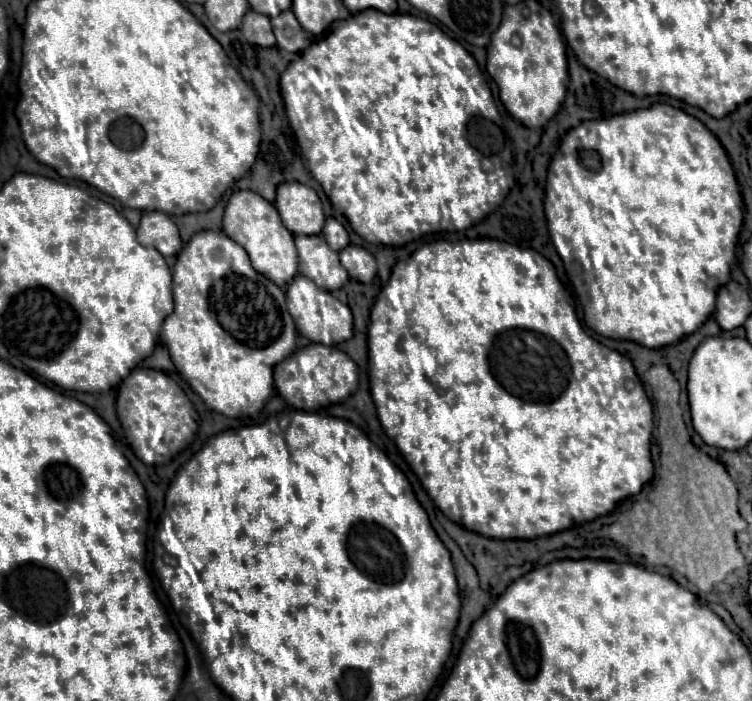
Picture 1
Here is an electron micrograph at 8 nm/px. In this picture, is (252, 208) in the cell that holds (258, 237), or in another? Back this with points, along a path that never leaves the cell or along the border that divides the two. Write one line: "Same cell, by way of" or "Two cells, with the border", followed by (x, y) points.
Same cell, by way of (253, 232)

